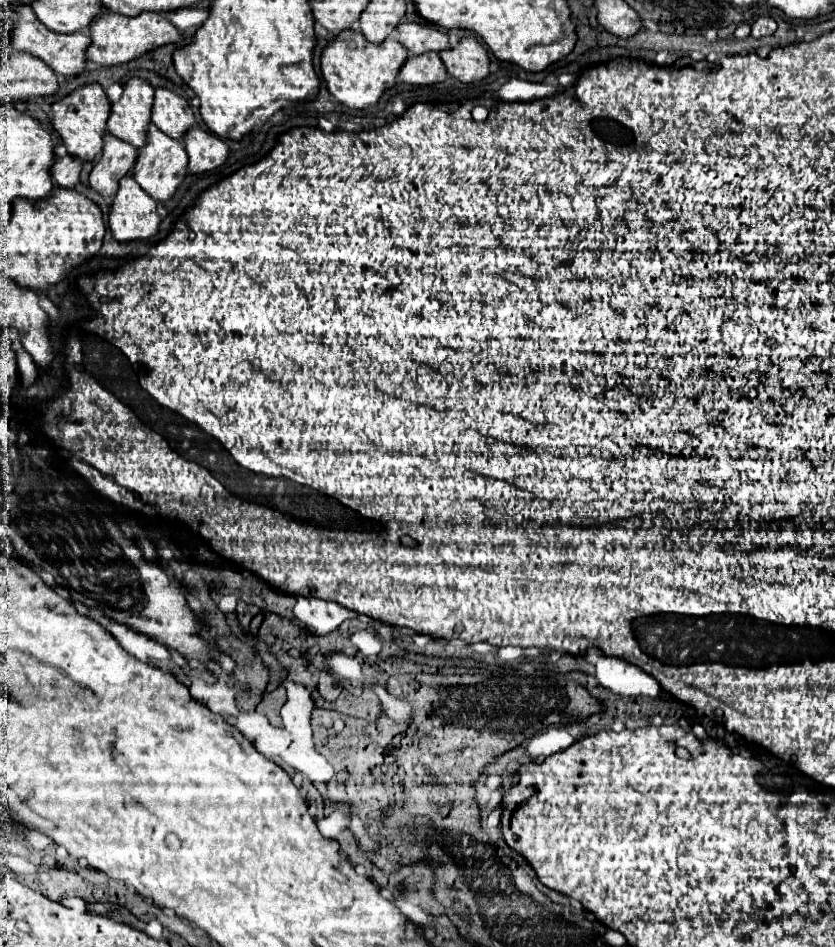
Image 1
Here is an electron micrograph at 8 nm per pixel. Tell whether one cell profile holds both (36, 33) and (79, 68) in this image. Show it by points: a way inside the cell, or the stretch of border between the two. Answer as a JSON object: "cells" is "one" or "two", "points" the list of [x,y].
{"cells":"one","points":[[59,55]]}

